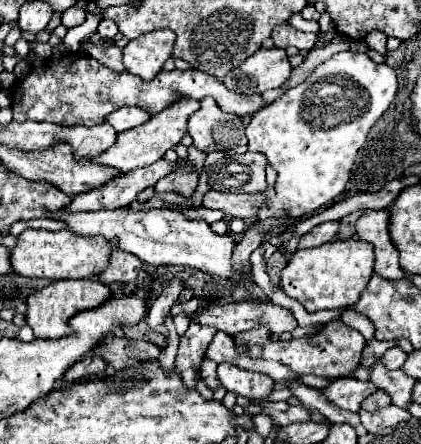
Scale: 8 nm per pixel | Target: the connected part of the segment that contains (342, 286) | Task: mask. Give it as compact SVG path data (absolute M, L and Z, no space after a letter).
M332 240L316 248L296 250L282 270L280 288L308 312L354 306L374 272L374 246L364 240Z

